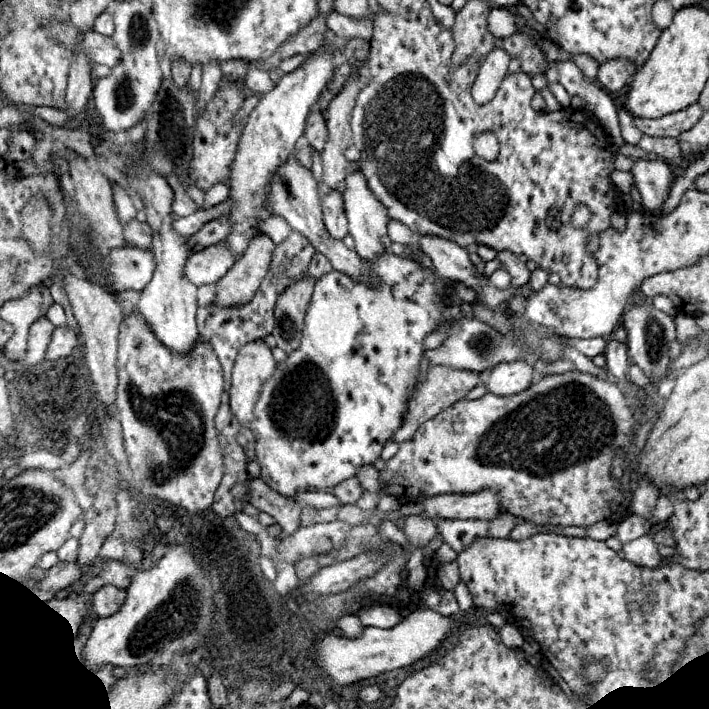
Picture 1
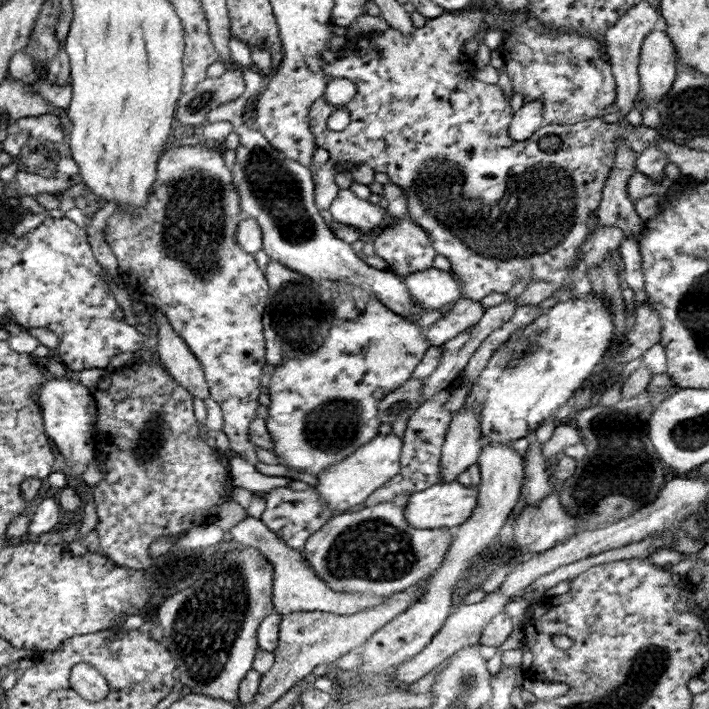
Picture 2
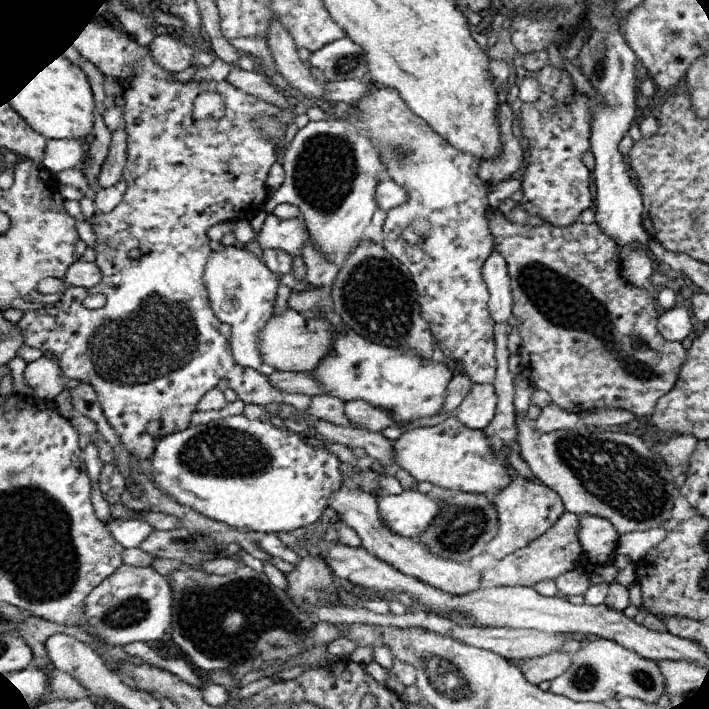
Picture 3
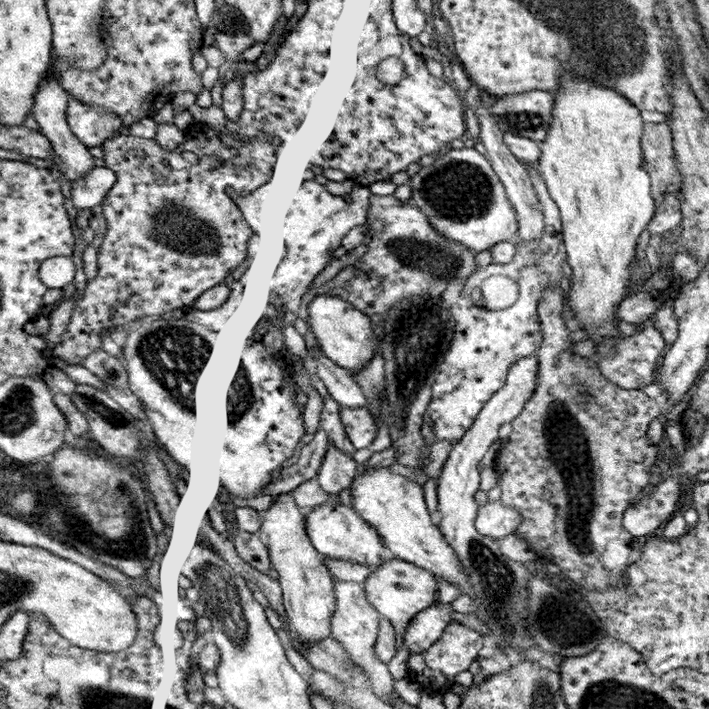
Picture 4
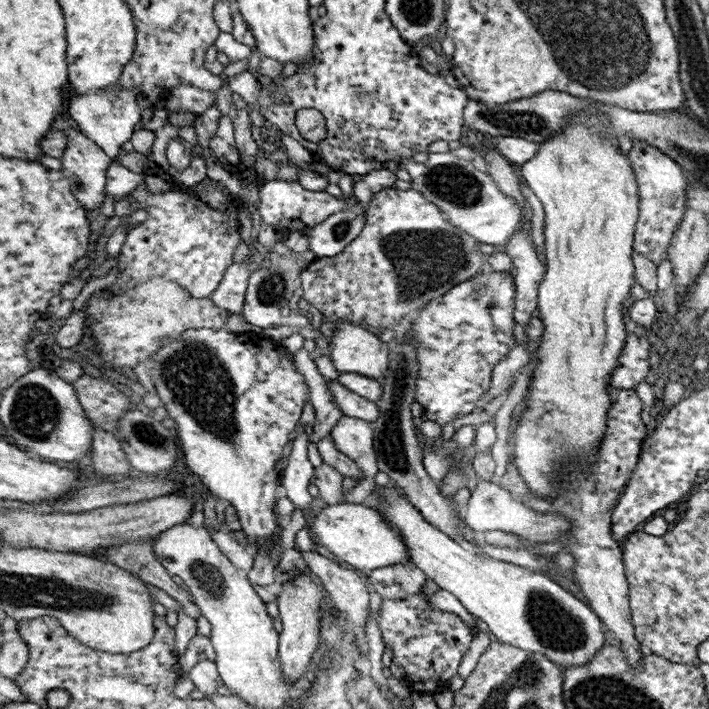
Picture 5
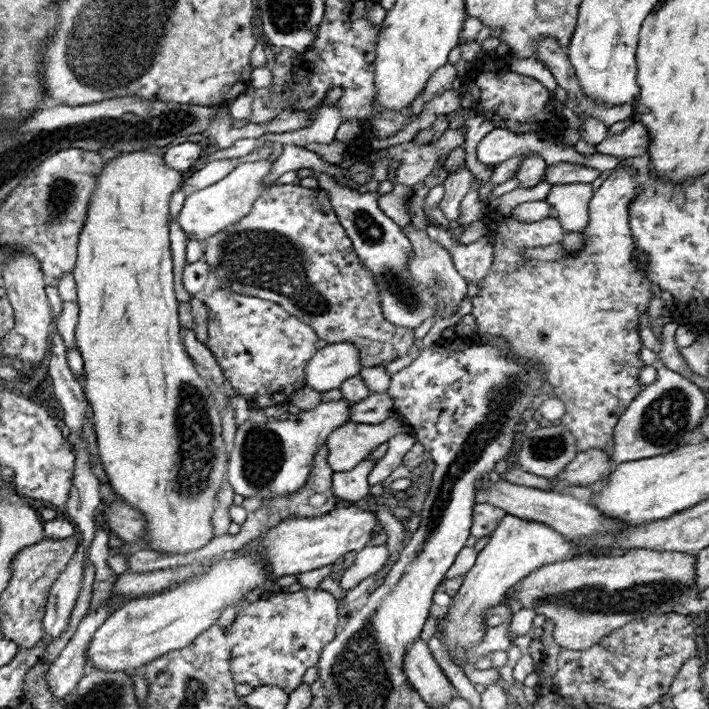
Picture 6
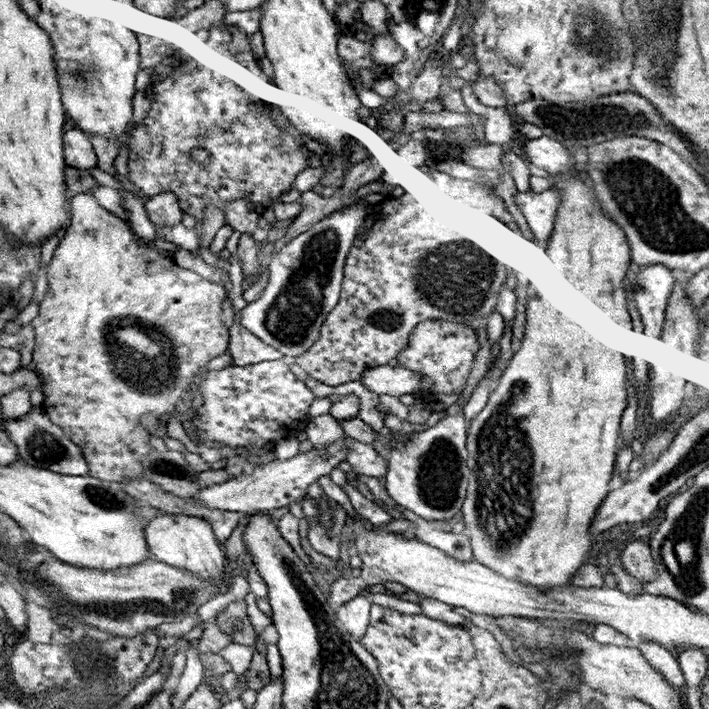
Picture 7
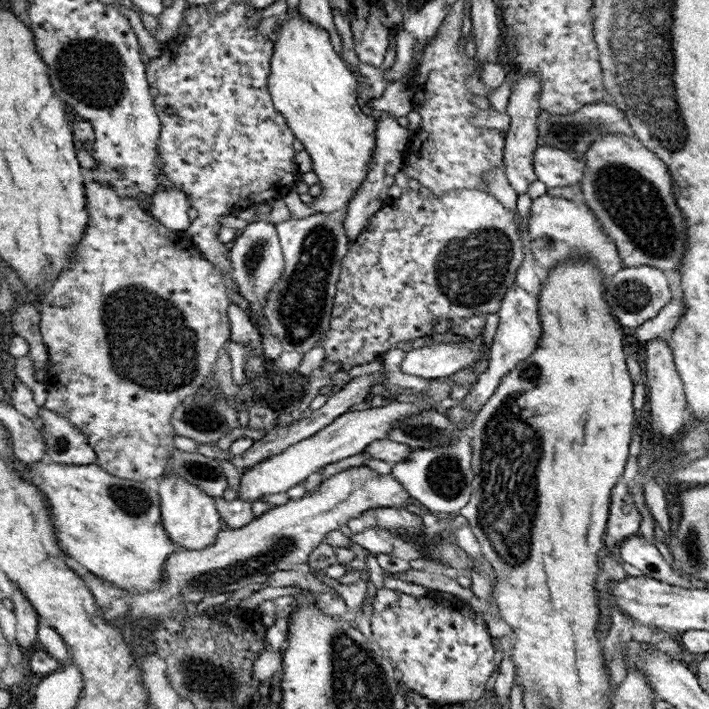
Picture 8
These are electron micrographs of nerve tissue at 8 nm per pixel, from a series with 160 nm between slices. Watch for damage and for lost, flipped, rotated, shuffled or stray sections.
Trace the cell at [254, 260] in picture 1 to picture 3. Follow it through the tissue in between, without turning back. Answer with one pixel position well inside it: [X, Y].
[358, 509]

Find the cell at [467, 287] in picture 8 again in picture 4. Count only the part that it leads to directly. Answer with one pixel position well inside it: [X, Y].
[408, 258]

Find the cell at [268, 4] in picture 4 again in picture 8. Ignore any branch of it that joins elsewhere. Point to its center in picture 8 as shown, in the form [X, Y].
[311, 87]

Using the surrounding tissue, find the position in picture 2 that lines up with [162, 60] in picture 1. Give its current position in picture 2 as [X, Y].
[704, 386]

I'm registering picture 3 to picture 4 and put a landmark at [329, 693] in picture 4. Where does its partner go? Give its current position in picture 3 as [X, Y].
[526, 646]

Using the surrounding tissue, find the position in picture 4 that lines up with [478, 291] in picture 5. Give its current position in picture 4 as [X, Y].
[492, 295]

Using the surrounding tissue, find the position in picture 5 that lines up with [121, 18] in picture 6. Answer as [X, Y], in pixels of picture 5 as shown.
[587, 18]

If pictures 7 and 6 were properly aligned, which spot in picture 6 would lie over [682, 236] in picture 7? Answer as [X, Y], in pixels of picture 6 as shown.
[31, 245]

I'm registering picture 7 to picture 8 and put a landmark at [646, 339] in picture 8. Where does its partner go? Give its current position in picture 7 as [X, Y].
[651, 330]

